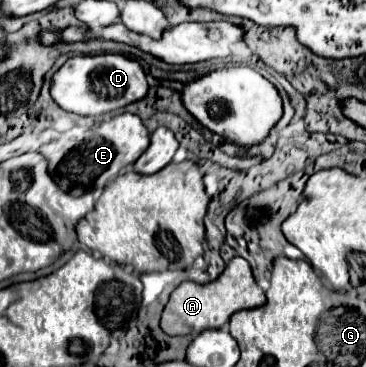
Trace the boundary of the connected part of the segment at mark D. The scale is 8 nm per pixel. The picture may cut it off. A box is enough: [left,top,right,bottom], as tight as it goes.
[51,54,149,116]

